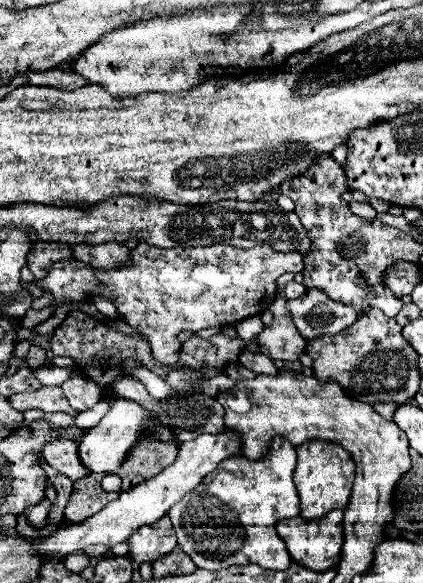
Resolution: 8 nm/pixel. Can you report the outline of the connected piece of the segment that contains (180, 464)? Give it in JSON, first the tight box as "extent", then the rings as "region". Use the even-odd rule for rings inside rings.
{"extent":[36,431,240,559],"region":[[[222,431],[218,435],[198,435],[194,441],[180,445],[176,461],[170,467],[166,467],[162,473],[158,473],[152,479],[146,479],[144,483],[132,487],[130,491],[120,493],[116,501],[108,503],[102,511],[92,515],[90,519],[82,523],[70,523],[68,527],[60,527],[48,539],[40,539],[36,547],[40,551],[46,551],[46,555],[50,557],[54,555],[54,559],[58,559],[58,555],[60,559],[64,559],[72,551],[86,549],[88,545],[96,545],[96,543],[114,547],[116,543],[126,541],[128,535],[132,535],[132,531],[136,531],[138,527],[152,525],[160,517],[164,517],[168,509],[174,503],[178,503],[186,493],[190,493],[210,471],[214,471],[218,463],[234,455],[240,455],[240,439],[236,439],[236,431]]]}

